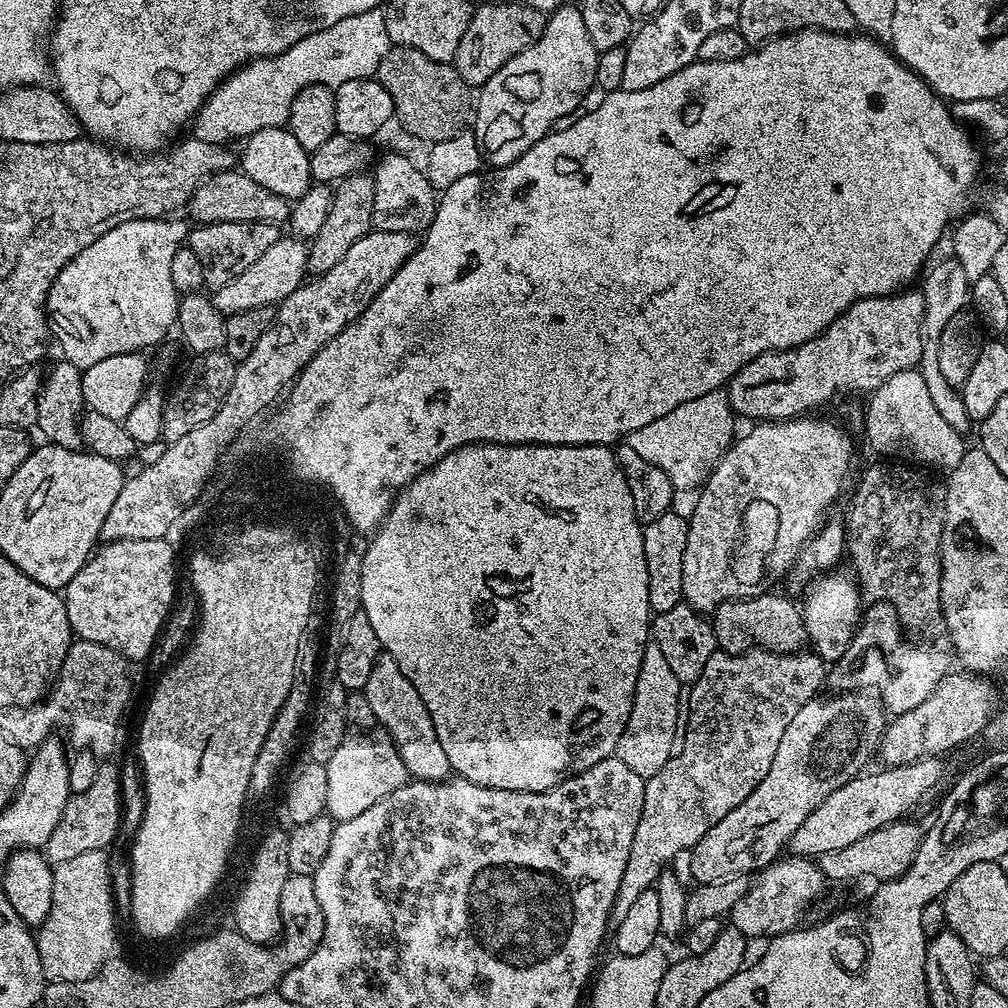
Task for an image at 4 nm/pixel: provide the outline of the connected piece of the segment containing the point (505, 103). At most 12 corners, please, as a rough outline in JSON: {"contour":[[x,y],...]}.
{"contour":[[579,7],[544,21],[475,97],[483,163],[526,154],[593,91]]}

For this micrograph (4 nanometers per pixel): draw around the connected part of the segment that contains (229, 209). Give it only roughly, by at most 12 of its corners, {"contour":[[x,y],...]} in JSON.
{"contour":[[242,170],[215,172],[194,190],[196,224],[289,219],[289,201]]}

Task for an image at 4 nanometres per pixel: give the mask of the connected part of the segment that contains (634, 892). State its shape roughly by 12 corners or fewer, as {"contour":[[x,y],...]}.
{"contour":[[717,650],[646,780],[610,917],[766,778],[808,650]]}

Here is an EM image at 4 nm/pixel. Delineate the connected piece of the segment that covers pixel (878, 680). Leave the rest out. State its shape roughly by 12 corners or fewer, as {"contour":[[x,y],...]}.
{"contour":[[887,600],[879,649],[858,652],[854,684],[883,711],[906,714],[950,671],[949,653],[896,640],[902,625]]}

